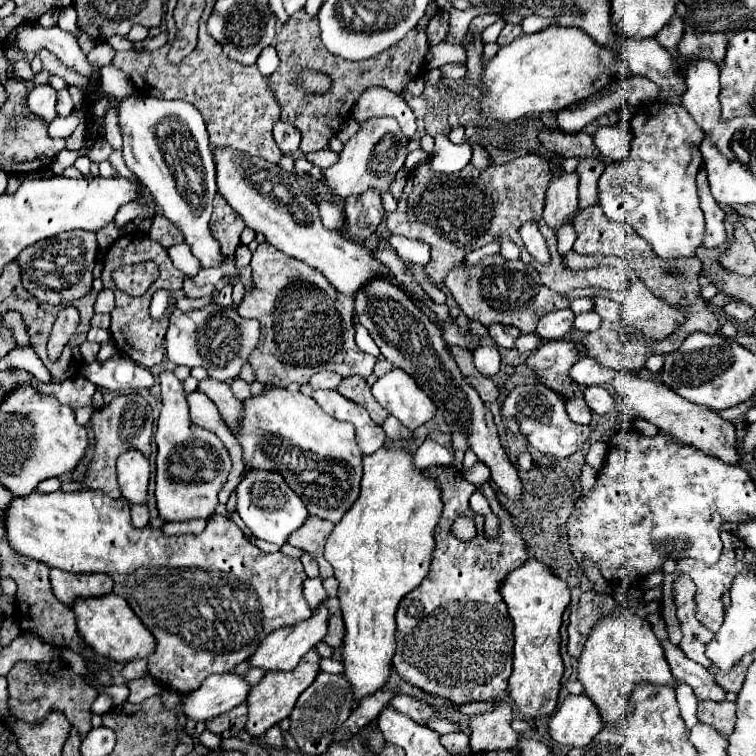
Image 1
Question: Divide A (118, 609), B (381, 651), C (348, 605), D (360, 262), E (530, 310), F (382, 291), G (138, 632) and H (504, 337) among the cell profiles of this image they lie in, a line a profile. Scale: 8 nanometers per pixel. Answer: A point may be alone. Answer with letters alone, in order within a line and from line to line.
A G
B C
D
E
F
H

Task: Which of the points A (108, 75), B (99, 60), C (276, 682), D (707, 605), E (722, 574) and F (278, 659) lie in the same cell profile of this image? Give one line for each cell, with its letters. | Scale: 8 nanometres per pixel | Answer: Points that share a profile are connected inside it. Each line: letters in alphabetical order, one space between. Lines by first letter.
A
B
C
D E
F

